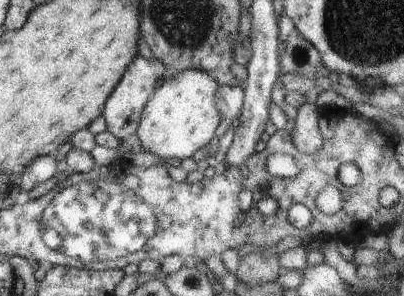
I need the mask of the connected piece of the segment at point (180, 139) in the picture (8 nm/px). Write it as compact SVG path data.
M201 69L181 71L165 81L143 109L136 132L141 149L178 164L209 144L222 121L221 113L215 107L215 95L219 87L219 81Z

